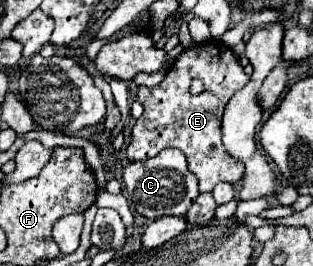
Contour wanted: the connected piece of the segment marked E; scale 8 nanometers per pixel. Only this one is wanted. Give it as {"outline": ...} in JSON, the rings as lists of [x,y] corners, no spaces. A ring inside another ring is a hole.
{"outline":[[[219,42],[199,44],[199,48],[185,50],[169,68],[165,80],[155,88],[141,86],[137,92],[137,100],[145,106],[143,116],[133,126],[133,138],[127,146],[127,158],[149,160],[157,156],[165,148],[177,148],[187,158],[187,168],[199,180],[199,192],[213,192],[219,182],[235,184],[243,178],[243,164],[231,158],[231,154],[223,148],[221,142],[221,118],[225,104],[231,96],[247,84],[249,76],[243,66],[233,56],[231,48]],[[201,78],[205,82],[205,92],[193,96],[189,92],[191,80]]]}

